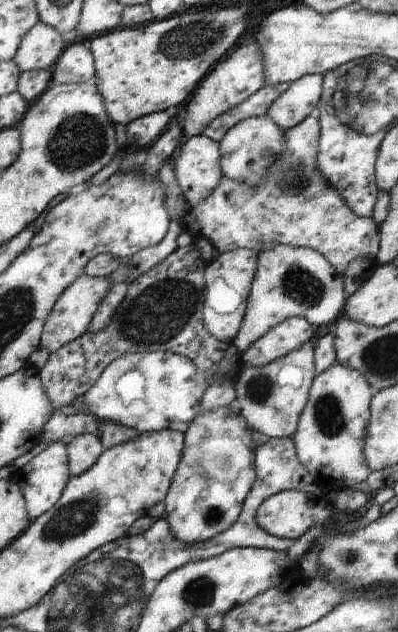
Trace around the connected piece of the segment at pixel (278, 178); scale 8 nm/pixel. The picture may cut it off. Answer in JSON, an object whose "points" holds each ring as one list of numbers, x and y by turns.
{"points":[[316,113,309,115,299,125,284,131,284,151,270,166,262,182,255,186,246,182,220,178,211,194,195,206,187,201,182,207,182,228,194,240,205,239,219,253,231,252,240,248,259,253,272,244,312,248,319,251,327,262,339,273,345,274,349,265,358,258,375,259,380,249,380,234,376,222,371,218,358,217,343,200,339,190,331,186,319,172,317,164,320,141,320,124]]}

